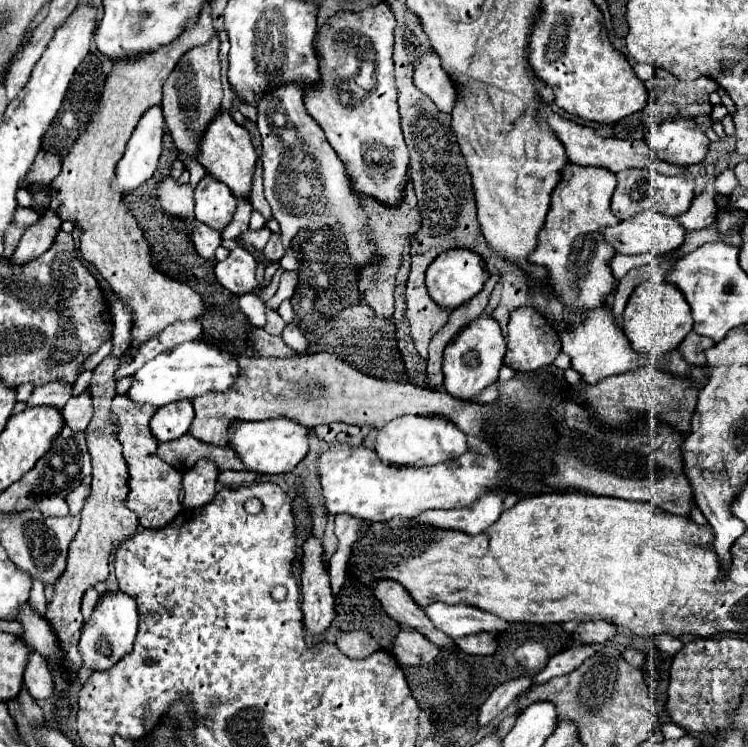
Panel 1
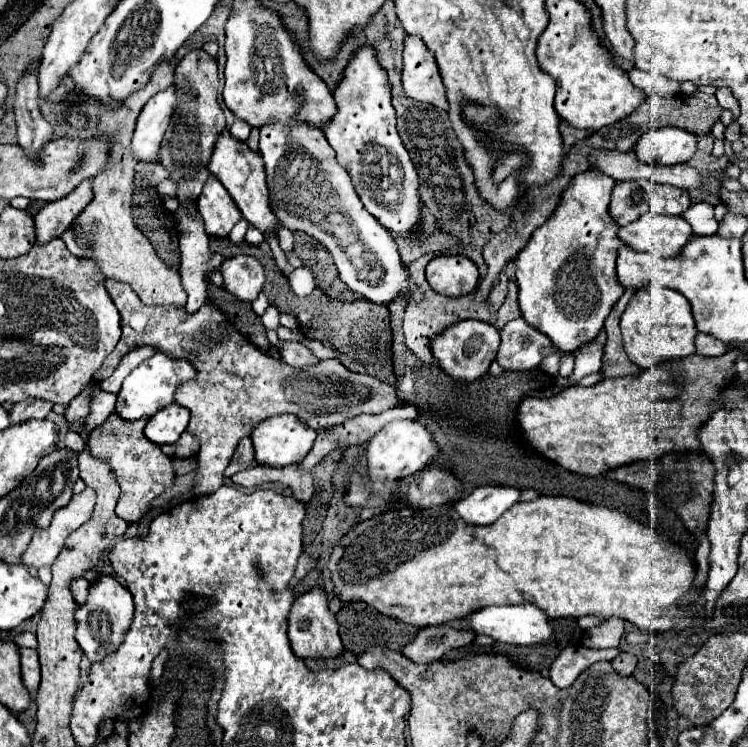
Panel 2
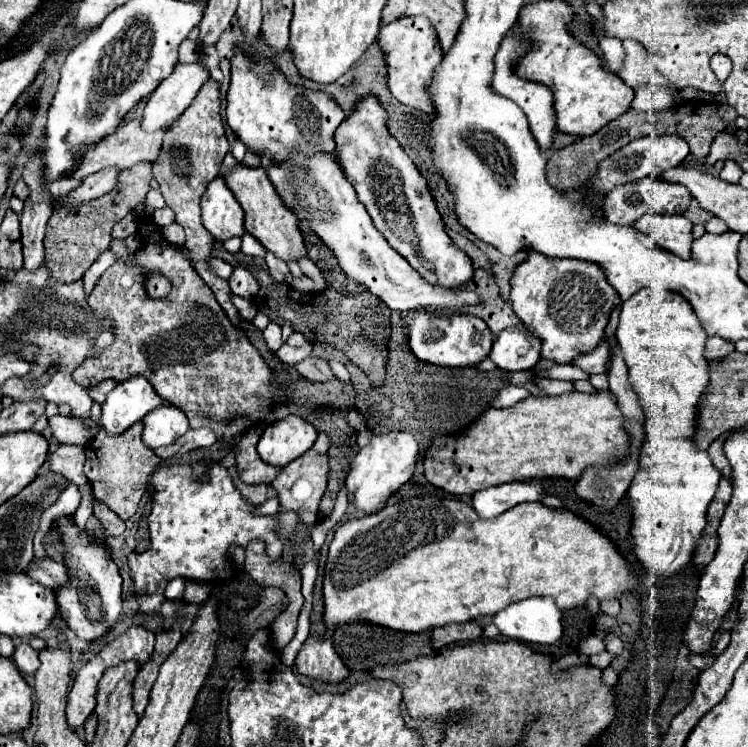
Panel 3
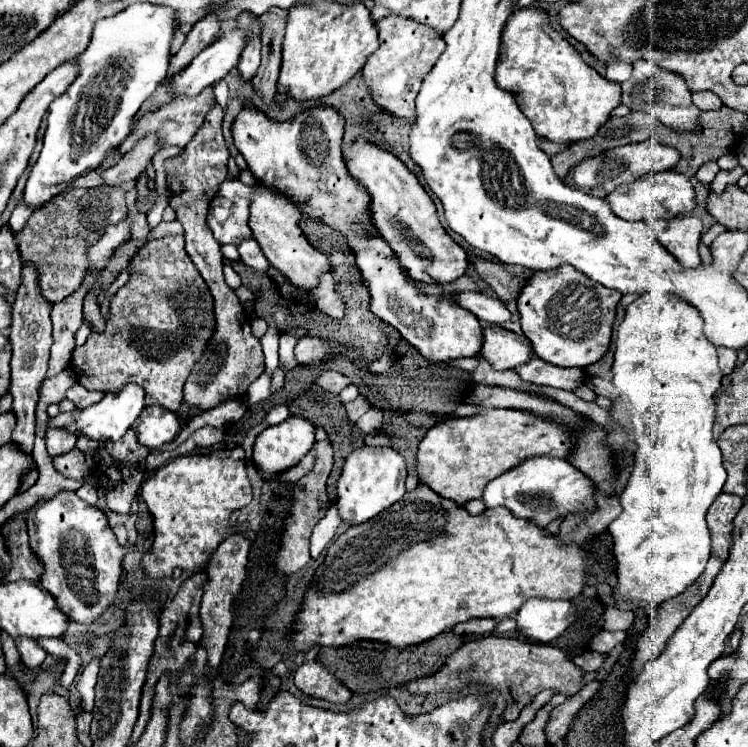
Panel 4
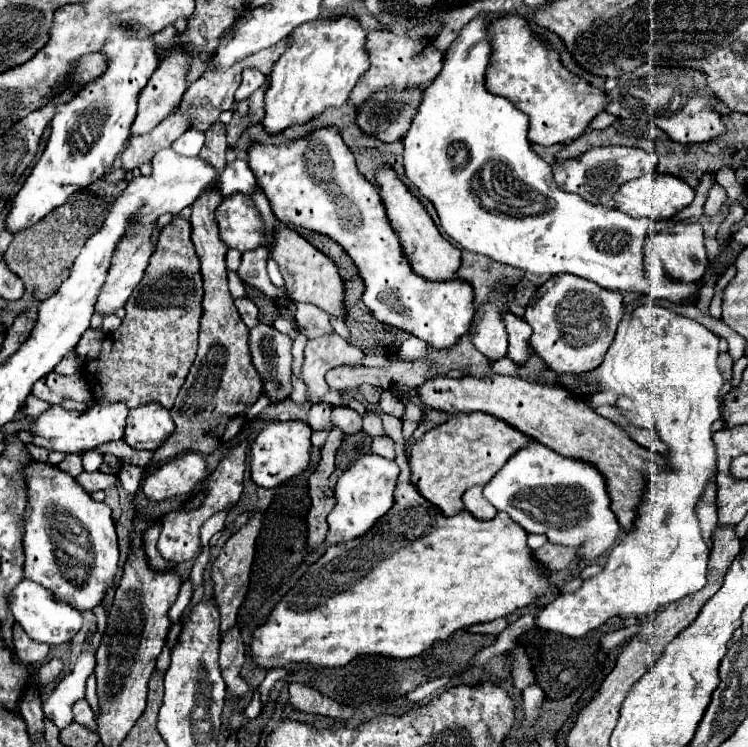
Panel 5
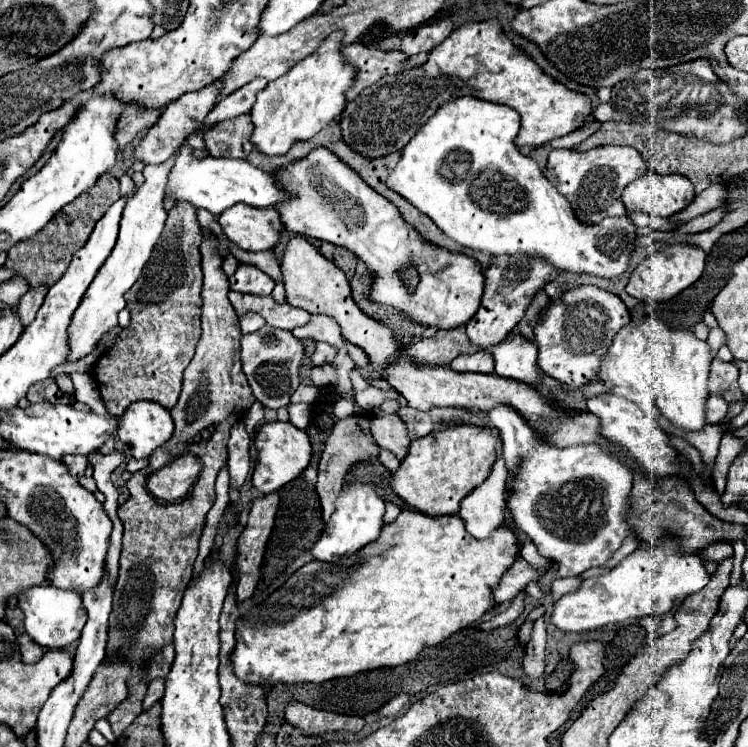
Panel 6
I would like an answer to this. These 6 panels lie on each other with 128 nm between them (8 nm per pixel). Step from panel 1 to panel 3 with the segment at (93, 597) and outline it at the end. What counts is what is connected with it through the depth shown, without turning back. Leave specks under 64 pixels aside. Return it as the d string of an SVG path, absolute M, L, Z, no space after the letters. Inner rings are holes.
M42 558L40 562L32 560L24 568L24 574L28 574L38 584L44 584L46 588L52 588L52 590L56 586L62 586L68 580L68 574L66 574L64 564L58 562L58 560L52 560L52 558Z

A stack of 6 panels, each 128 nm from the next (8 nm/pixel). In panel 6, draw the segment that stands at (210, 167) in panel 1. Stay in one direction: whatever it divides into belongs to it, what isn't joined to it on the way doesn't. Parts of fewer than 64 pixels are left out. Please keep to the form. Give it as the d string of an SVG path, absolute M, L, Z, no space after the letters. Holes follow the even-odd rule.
M294 236L286 250L282 260L282 274L284 274L284 286L286 286L286 300L290 306L302 308L310 314L324 314L338 322L342 336L352 342L354 346L362 348L364 354L370 360L370 366L378 368L382 372L384 380L396 388L400 396L406 398L410 408L416 410L432 410L432 408L444 408L444 406L456 406L466 410L492 410L498 404L512 404L518 408L534 430L538 430L544 440L552 446L566 448L574 444L588 444L588 442L600 442L602 436L598 434L600 422L590 412L564 412L558 406L554 406L548 398L540 396L532 386L520 384L516 380L504 380L500 376L492 374L458 374L450 370L448 366L432 366L432 364L420 364L412 362L402 352L404 344L396 342L396 334L386 326L376 322L374 318L366 316L356 302L352 300L348 278L340 268L336 268L330 260L326 260L306 238Z

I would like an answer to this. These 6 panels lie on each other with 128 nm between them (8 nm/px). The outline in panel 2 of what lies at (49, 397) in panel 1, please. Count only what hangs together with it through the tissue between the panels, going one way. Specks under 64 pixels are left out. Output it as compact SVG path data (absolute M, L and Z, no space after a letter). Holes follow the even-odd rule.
M28 398L16 406L10 408L10 424L20 424L20 422L26 422L26 420L32 420L32 418L46 418L52 410L52 404L50 402L44 402L44 400L36 400L36 398Z

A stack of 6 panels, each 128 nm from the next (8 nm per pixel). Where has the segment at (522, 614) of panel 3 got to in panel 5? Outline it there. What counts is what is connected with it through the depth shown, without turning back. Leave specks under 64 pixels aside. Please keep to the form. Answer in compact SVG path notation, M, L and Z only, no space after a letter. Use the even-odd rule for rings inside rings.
M644 304L634 310L630 328L617 329L613 346L621 346L617 349L618 354L612 365L607 368L612 376L612 389L618 387L620 392L615 405L631 412L642 410L648 416L648 421L656 424L662 442L666 442L670 448L670 456L666 458L670 468L650 476L646 502L638 510L634 528L626 532L626 536L612 548L604 570L584 580L576 592L560 594L554 598L536 616L538 628L570 638L580 638L614 616L649 616L660 612L660 608L666 608L668 604L698 592L706 584L708 576L708 548L700 536L696 504L704 496L708 480L716 478L716 448L712 442L710 426L720 418L716 396L724 384L716 366L718 338L692 318L680 316L656 304Z

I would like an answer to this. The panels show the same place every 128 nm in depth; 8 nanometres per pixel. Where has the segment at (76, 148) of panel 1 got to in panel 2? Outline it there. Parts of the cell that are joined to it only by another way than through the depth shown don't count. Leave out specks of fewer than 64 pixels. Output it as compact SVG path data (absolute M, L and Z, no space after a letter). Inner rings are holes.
M162 62L156 72L152 74L152 80L142 90L134 92L120 108L104 106L102 122L98 126L100 136L112 138L112 158L110 164L94 178L94 200L86 206L86 210L74 220L76 226L82 226L82 230L88 234L90 242L84 238L78 238L78 244L92 252L92 260L100 268L100 272L106 278L114 278L120 282L126 282L132 286L132 290L140 296L144 304L174 304L184 306L186 304L186 292L180 284L180 274L176 270L170 270L154 252L148 238L136 230L132 220L132 178L134 178L134 160L132 160L132 134L136 118L142 110L142 106L160 90L170 86L174 82L172 78L174 62Z

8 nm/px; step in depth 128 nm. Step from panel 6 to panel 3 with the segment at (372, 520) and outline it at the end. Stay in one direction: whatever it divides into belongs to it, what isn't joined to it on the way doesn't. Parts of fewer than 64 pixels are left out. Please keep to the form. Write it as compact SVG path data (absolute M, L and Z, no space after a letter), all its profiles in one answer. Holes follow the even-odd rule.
M390 432L374 436L364 448L360 448L356 458L350 462L350 472L346 476L350 504L354 504L364 514L374 514L382 510L388 498L414 476L418 452L420 446L410 432Z

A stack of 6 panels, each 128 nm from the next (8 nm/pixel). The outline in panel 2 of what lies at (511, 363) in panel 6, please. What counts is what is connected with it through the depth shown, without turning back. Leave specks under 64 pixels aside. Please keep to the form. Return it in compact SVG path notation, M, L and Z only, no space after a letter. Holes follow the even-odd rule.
M268 124L260 128L260 154L264 158L266 166L266 182L270 190L270 204L276 214L276 218L292 232L306 232L314 236L318 242L322 242L328 252L334 258L334 264L338 268L340 280L352 290L362 294L366 300L376 304L390 304L396 298L406 300L422 300L422 292L418 284L412 280L408 268L402 264L398 248L390 232L384 232L384 228L378 224L378 220L368 214L368 210L362 206L348 172L338 164L336 154L328 140L324 138L322 130L312 128L308 124Z

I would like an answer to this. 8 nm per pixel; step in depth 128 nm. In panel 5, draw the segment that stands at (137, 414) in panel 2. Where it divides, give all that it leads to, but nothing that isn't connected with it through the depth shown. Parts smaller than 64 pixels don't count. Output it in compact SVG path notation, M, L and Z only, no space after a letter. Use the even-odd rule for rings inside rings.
M122 402L114 404L92 404L84 412L70 412L64 410L62 406L50 406L46 412L42 412L38 418L32 418L32 444L54 450L54 452L64 452L64 454L82 454L86 450L98 448L106 442L120 440L124 436L124 426L126 426L126 416L128 416L128 406Z

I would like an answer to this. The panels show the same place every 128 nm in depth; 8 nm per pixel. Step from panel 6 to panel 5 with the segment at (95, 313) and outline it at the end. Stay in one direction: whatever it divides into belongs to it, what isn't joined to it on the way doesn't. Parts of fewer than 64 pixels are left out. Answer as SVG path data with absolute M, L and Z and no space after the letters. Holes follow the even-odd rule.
M132 220L132 228L128 228L128 232L124 232L116 256L112 258L112 268L108 270L108 280L102 284L100 288L100 296L96 298L96 314L100 316L112 316L116 310L124 308L128 296L132 294L132 290L136 288L136 284L142 280L144 270L150 262L150 256L154 252L154 244L152 244L152 234L154 234L156 224L150 224L148 228L140 228L140 224L136 224L136 220Z

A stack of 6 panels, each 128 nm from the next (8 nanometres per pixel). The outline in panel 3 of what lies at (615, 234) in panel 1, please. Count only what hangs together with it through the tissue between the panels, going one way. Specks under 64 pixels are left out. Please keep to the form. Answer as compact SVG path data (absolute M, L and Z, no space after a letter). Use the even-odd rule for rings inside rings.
M646 214L642 216L634 228L648 234L660 248L676 254L678 258L688 260L692 248L692 222L684 216L662 216L662 214Z

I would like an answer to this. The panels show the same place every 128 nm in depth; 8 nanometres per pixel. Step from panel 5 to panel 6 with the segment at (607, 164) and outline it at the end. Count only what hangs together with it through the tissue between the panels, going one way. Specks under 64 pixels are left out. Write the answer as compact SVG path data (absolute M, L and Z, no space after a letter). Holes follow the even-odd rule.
M600 146L588 152L552 150L544 168L544 176L562 196L566 196L572 212L576 212L576 218L584 224L598 224L608 216L624 216L626 208L620 200L620 194L630 182L644 176L646 172L648 166L644 158L628 146Z

